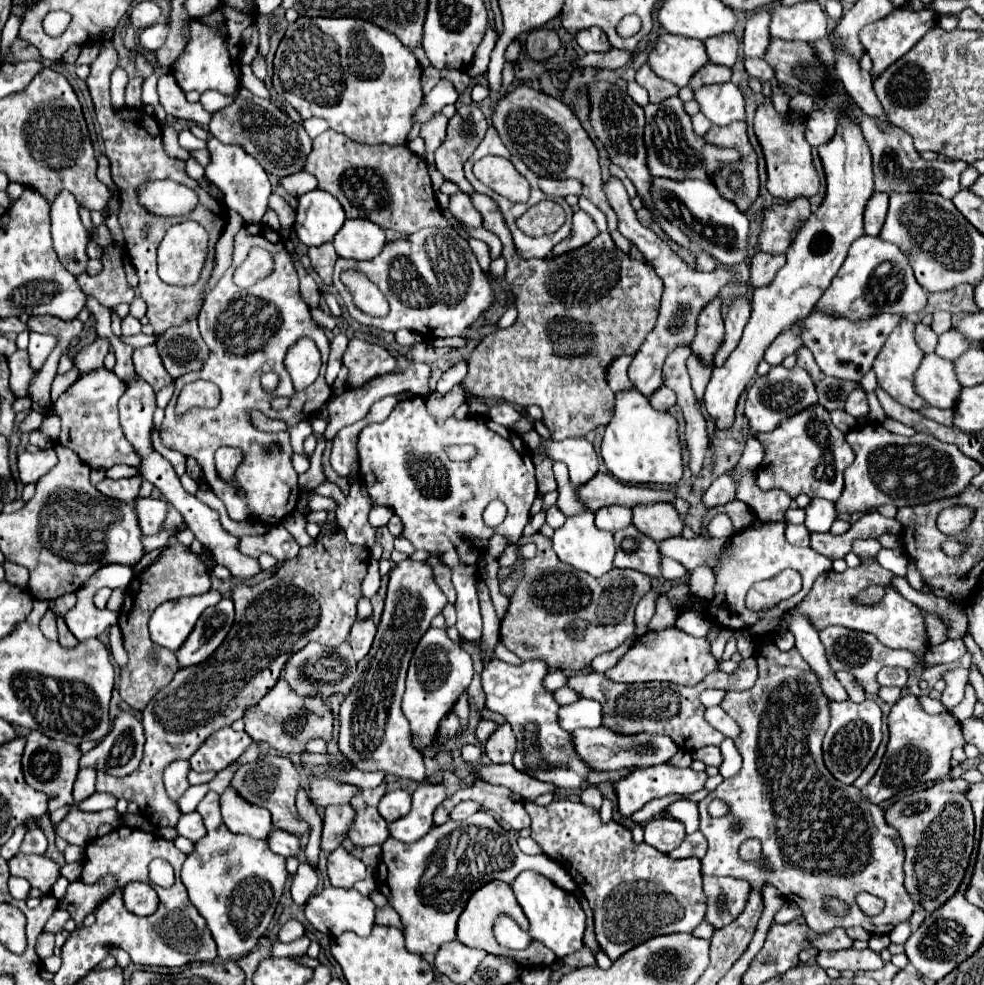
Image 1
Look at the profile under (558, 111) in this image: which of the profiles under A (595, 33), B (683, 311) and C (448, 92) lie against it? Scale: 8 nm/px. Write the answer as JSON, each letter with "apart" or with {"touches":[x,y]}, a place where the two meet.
{"A":"apart","B":{"touches":[610,203]},"C":"apart"}

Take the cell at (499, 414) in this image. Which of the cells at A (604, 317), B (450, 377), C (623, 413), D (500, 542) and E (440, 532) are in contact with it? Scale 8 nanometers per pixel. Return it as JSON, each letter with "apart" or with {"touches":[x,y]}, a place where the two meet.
{"A":{"touches":[503,401]},"B":"apart","C":"apart","D":"apart","E":{"touches":[498,423]}}

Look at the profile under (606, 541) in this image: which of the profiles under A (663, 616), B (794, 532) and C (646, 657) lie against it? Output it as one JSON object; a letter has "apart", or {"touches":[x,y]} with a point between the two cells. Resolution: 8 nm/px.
{"A":"apart","B":"apart","C":"apart"}

